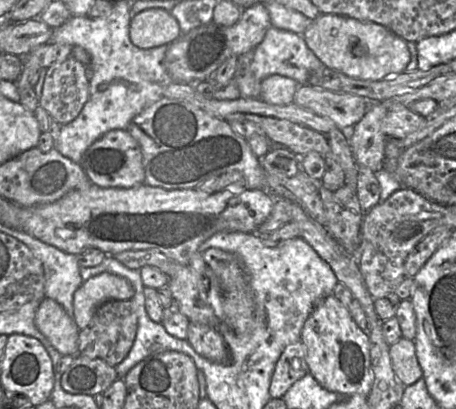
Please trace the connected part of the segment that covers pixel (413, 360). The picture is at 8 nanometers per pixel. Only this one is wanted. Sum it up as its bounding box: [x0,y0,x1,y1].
[389,337,422,386]

